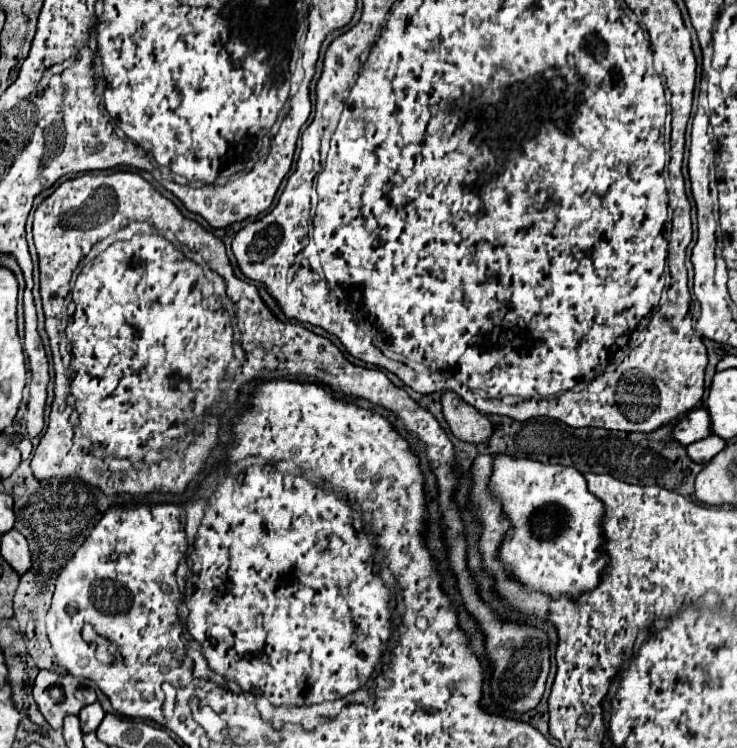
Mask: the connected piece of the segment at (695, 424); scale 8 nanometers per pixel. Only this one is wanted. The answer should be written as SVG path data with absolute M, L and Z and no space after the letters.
M703 406L691 410L685 418L681 418L681 422L675 426L673 436L681 442L681 444L691 444L697 442L701 438L711 436L711 418L707 414L707 410Z

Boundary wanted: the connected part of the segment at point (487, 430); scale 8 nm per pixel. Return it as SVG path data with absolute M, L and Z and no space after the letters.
M455 392L441 394L441 408L451 432L459 440L479 444L491 436L491 422L471 404L463 402Z

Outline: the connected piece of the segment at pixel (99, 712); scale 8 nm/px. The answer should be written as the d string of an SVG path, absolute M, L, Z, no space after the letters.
M99 702L89 704L87 708L83 708L83 710L79 712L81 730L83 730L83 732L95 732L95 730L99 728L99 724L101 724L103 716L105 716L105 712L103 712L103 708L101 708L101 704L99 704Z

